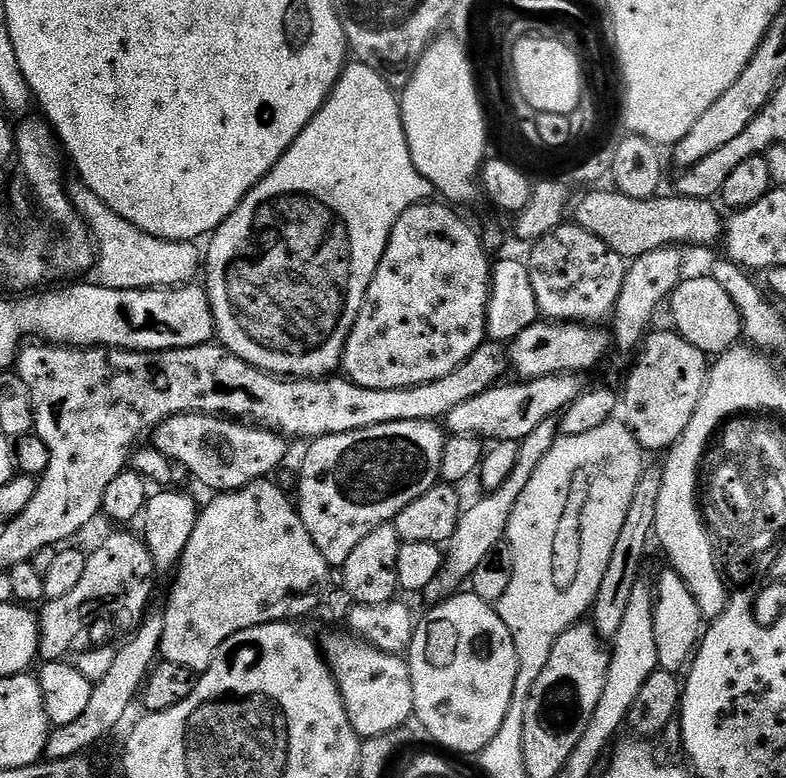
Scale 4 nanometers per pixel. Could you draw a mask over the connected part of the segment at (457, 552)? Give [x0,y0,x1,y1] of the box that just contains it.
[423,419,560,605]

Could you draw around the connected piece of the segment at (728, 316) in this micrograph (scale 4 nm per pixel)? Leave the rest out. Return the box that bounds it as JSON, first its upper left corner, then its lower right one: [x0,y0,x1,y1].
[670,275,742,358]

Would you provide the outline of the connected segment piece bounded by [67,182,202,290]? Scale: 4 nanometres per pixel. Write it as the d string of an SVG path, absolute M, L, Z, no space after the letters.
M79 182L67 185L68 197L80 215L94 241L96 262L94 272L99 283L118 290L135 288L178 288L191 284L202 272L202 252L195 243L187 240L163 240L154 234L146 234L134 222L126 222L94 190Z

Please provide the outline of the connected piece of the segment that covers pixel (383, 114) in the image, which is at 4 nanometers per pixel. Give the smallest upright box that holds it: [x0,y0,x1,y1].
[206,62,434,378]

